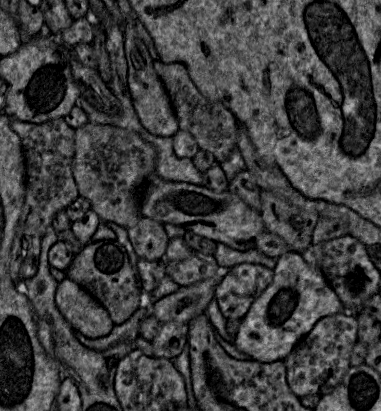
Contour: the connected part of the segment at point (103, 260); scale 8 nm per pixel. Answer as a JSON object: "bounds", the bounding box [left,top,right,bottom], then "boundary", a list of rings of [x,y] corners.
{"bounds":[66,240,143,325],"boundary":[[[115,240],[89,242],[74,255],[66,277],[89,292],[108,311],[115,325],[127,321],[143,302],[143,291],[129,261],[126,249]]]}

